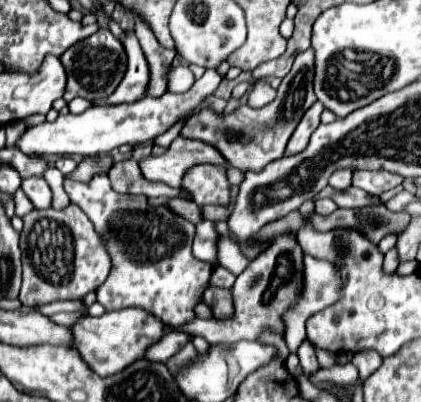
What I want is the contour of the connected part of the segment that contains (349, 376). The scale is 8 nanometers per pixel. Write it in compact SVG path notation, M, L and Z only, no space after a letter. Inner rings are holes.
M345 364L345 366L335 366L335 368L329 368L329 370L319 370L311 376L311 382L313 384L319 384L323 380L333 380L333 382L339 382L339 384L355 384L359 378L359 370L353 366L353 364Z

